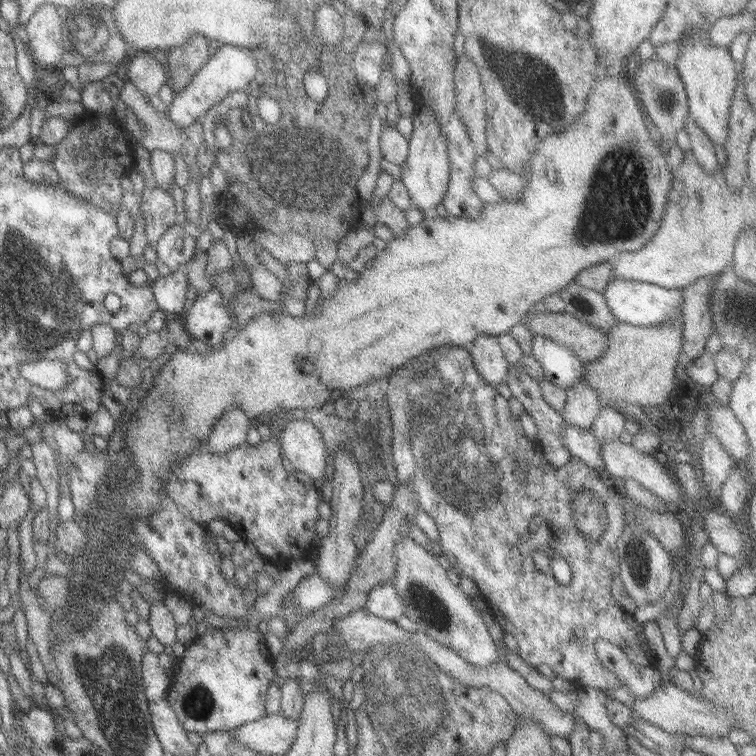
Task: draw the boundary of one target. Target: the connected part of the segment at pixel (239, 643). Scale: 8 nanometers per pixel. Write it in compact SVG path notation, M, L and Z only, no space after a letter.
M296 560L282 572L282 576L280 576L277 582L273 583L266 591L260 592L251 606L251 617L246 620L249 626L252 626L251 629L236 628L235 632L230 632L234 636L226 640L224 639L225 630L221 630L221 626L218 625L217 632L197 638L194 644L186 647L183 657L180 658L180 662L174 665L175 677L171 680L166 698L186 732L195 732L197 735L204 736L216 730L230 731L248 722L253 722L267 716L266 694L268 688L270 688L270 684L272 684L277 676L274 672L273 662L275 658L268 651L268 646L264 639L265 623L271 618L279 616L285 596L293 588L296 588L303 578L316 573L315 567L316 564L313 560Z

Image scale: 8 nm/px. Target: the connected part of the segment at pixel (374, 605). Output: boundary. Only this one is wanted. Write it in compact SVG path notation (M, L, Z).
M386 582L370 590L364 608L378 618L393 621L405 616L406 605L396 587Z

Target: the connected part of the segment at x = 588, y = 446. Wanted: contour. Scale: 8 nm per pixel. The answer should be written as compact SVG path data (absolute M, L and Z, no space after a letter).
M566 424L563 443L573 457L586 463L599 474L604 472L605 464L603 456L600 454L600 440L594 436L591 430L582 430Z

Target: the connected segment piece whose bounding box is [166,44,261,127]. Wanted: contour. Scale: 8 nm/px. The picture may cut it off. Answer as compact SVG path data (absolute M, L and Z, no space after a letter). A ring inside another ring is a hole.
M220 44L209 61L192 77L189 86L176 92L172 104L167 107L166 116L178 126L187 127L194 121L203 118L207 110L222 100L227 100L227 94L236 90L248 91L254 84L260 83L259 66L254 55L248 50L237 46Z

